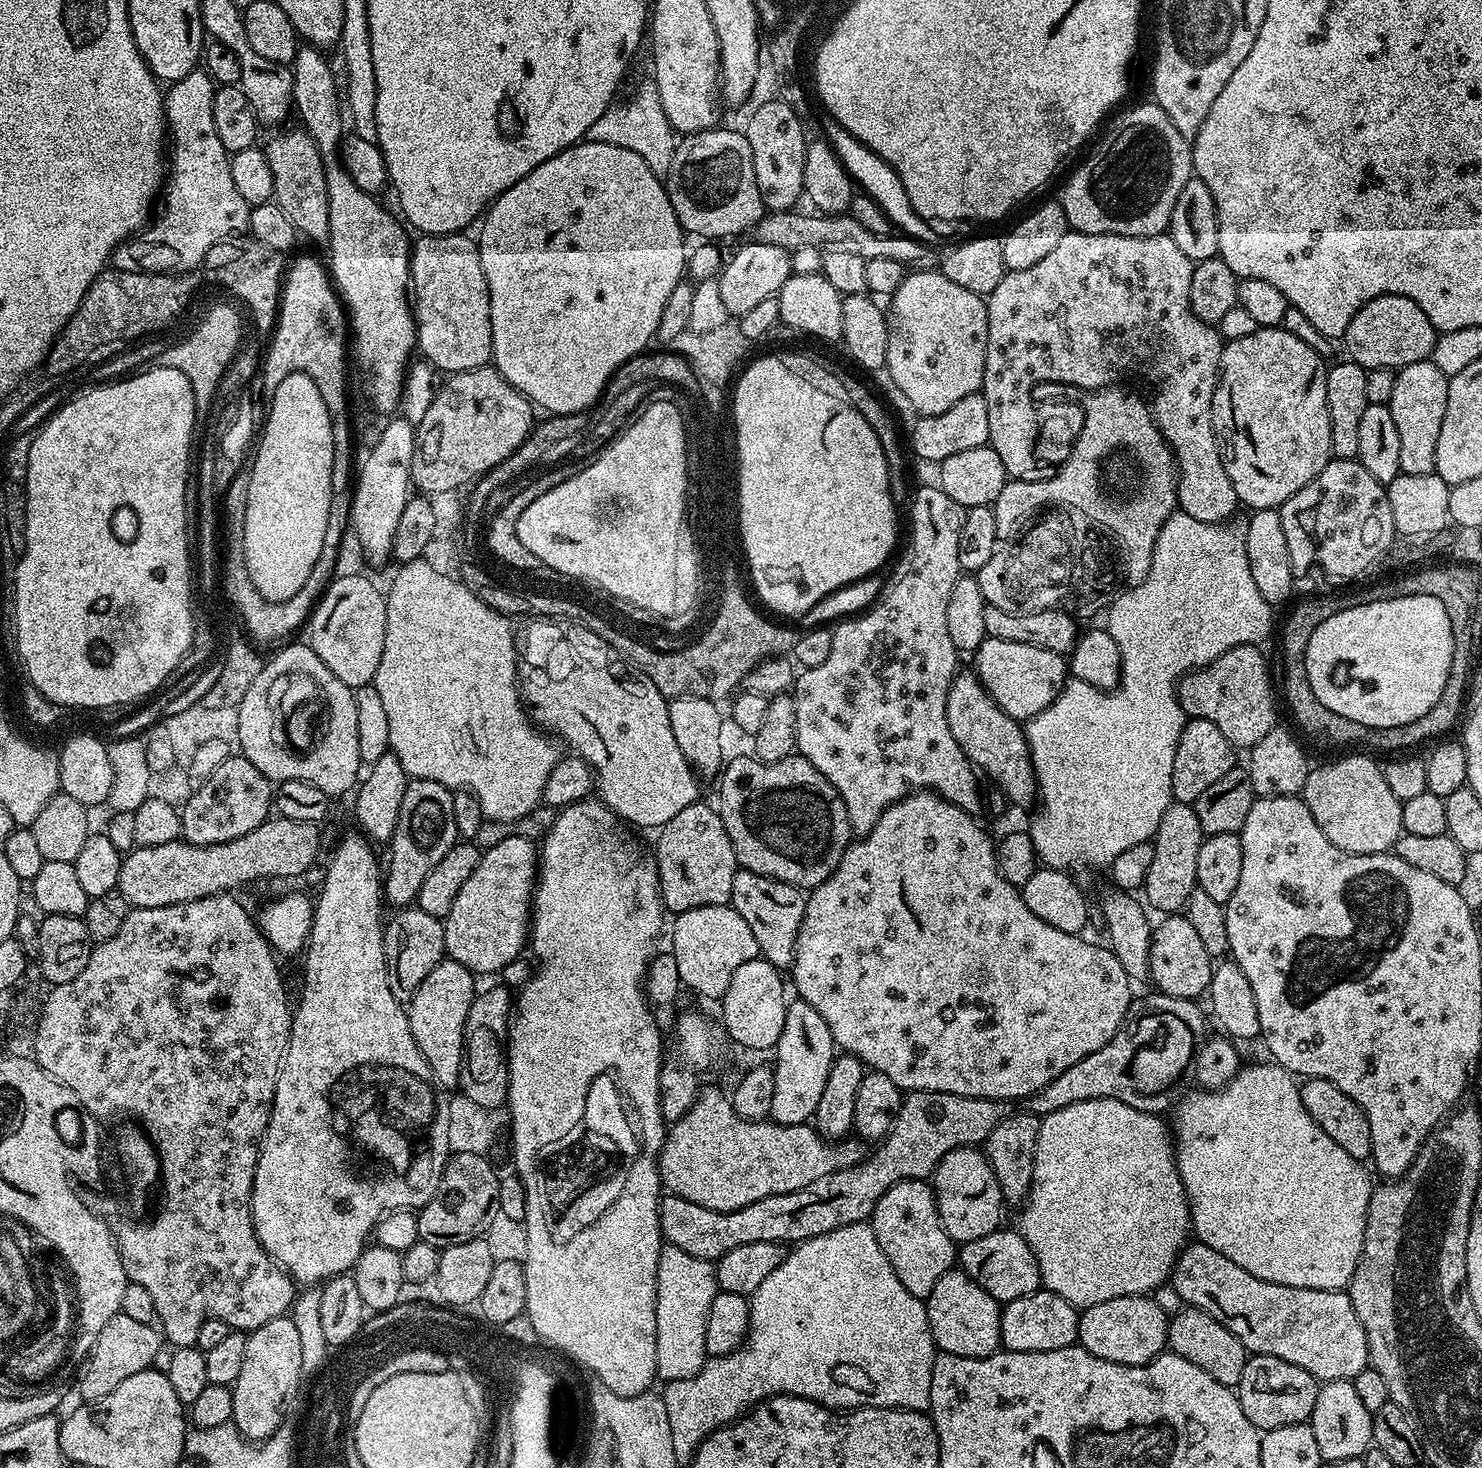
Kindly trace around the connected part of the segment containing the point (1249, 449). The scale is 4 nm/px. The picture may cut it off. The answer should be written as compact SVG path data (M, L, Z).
M1258 326L1247 338L1234 338L1225 343L1212 399L1212 425L1226 474L1243 507L1245 504L1248 510L1279 509L1327 466L1332 456L1330 414L1326 406L1327 377L1328 368L1321 356L1283 326Z

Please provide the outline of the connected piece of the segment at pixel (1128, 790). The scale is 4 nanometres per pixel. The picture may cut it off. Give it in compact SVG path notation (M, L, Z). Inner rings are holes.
M1179 510L1170 514L1162 526L1162 530L1156 539L1154 554L1150 562L1150 570L1141 584L1133 584L1125 587L1125 592L1112 604L1108 612L1108 624L1106 631L1118 642L1120 651L1120 671L1122 673L1119 684L1114 690L1095 688L1086 682L1075 678L1065 683L1060 696L1046 710L1042 710L1031 720L1023 725L1024 737L1028 740L1028 749L1032 755L1032 765L1036 775L1038 789L1038 807L1035 809L1036 817L1032 820L1030 835L1033 840L1034 850L1039 857L1039 863L1049 868L1057 868L1059 872L1077 874L1083 868L1107 869L1123 854L1130 846L1138 846L1138 842L1146 842L1155 837L1158 826L1162 822L1162 814L1174 803L1172 795L1172 779L1174 778L1174 754L1178 754L1178 738L1182 738L1182 730L1186 723L1186 717L1179 700L1176 699L1176 686L1181 676L1195 672L1197 668L1205 668L1210 662L1214 662L1226 650L1243 644L1263 645L1263 640L1272 632L1273 605L1262 598L1254 578L1250 575L1250 558L1246 558L1246 542L1243 531L1232 529L1231 523L1207 524L1198 522L1198 518L1190 518L1190 514Z

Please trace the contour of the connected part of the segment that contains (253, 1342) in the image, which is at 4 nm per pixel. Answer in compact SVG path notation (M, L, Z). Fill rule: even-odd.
M285 1314L251 1329L247 1337L242 1371L238 1373L236 1383L231 1385L234 1398L231 1423L244 1439L263 1442L285 1423L284 1415L300 1388L300 1379L306 1376L302 1366L302 1334L298 1334L291 1315Z

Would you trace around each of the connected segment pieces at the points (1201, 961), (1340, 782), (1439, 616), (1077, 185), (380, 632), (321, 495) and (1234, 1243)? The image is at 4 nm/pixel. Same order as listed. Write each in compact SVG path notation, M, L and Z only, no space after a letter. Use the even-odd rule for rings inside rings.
M1168 914L1161 924L1157 923L1152 930L1150 942L1150 980L1156 983L1161 993L1166 996L1177 996L1183 1000L1196 1000L1203 997L1212 980L1214 957L1208 953L1202 943L1202 937L1190 926L1187 915Z
M1344 756L1321 768L1313 767L1304 783L1302 799L1322 834L1343 852L1359 856L1388 852L1395 849L1396 840L1404 832L1402 802L1386 786L1383 767L1368 756Z
M1400 597L1389 601L1370 602L1369 605L1351 607L1338 614L1330 614L1314 634L1310 634L1310 642L1306 646L1306 674L1310 678L1310 690L1314 690L1314 698L1326 706L1326 710L1344 712L1346 718L1362 720L1372 726L1402 726L1422 718L1431 707L1439 702L1443 680L1451 673L1452 628L1447 616L1446 606L1434 597Z
M1154 102L1140 104L1124 112L1116 125L1104 136L1096 153L1073 174L1064 188L1059 202L1064 207L1069 229L1086 234L1122 234L1123 236L1159 236L1168 232L1174 202L1182 194L1182 186L1193 179L1192 146L1187 138L1178 134L1174 122Z
M337 575L317 599L307 621L307 643L326 662L328 669L347 688L357 689L373 683L382 650L386 646L385 593L364 576ZM336 580L336 581L335 581Z
M291 372L288 376L282 378L282 382L277 388L271 389L272 409L268 412L268 421L264 424L264 433L262 431L258 436L258 443L255 445L256 461L250 467L249 478L249 497L246 498L246 518L244 519L244 557L246 558L246 570L250 574L250 578L254 582L254 586L265 600L289 600L294 598L294 594L298 594L298 590L302 590L302 586L306 582L306 578L310 578L310 570L314 570L314 562L318 562L318 558L324 549L326 534L330 527L328 516L332 512L332 497L334 489L328 485L328 464L332 464L332 436L328 436L328 420L330 414L326 410L326 402L322 398L322 394L318 390L318 386L314 382L314 378L310 378L304 372Z
M1275 1062L1268 1064L1252 1064L1241 1067L1240 1073L1225 1088L1215 1090L1195 1090L1184 1101L1174 1108L1176 1117L1170 1120L1170 1128L1174 1133L1176 1150L1176 1169L1184 1184L1184 1192L1188 1195L1188 1209L1192 1215L1192 1232L1201 1244L1210 1246L1210 1250L1218 1250L1218 1254L1226 1254L1230 1262L1242 1266L1246 1274L1254 1274L1262 1282L1274 1282L1278 1286L1294 1286L1310 1290L1330 1290L1338 1292L1347 1289L1352 1283L1352 1275L1364 1255L1364 1235L1366 1234L1366 1214L1370 1206L1374 1181L1368 1177L1365 1165L1361 1161L1350 1158L1314 1118L1302 1106L1300 1084L1297 1077L1280 1067Z

